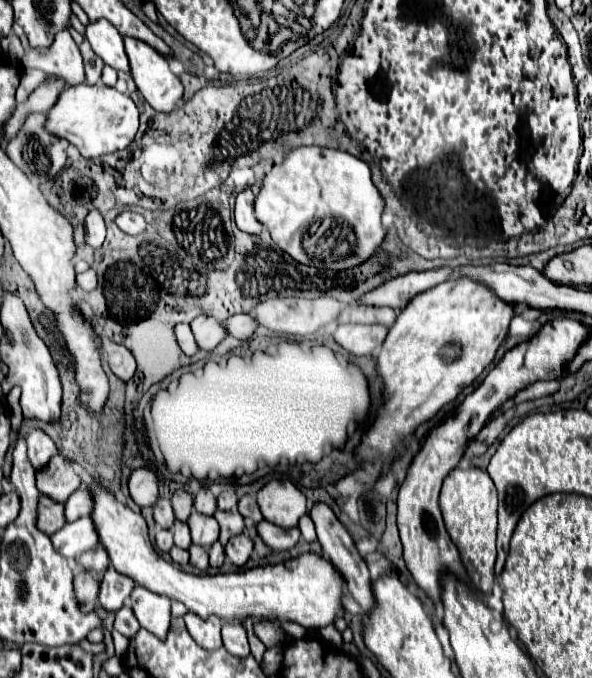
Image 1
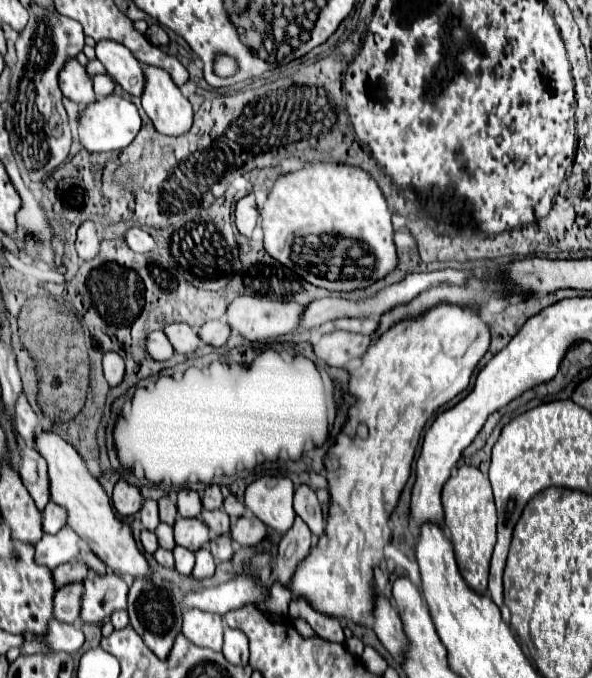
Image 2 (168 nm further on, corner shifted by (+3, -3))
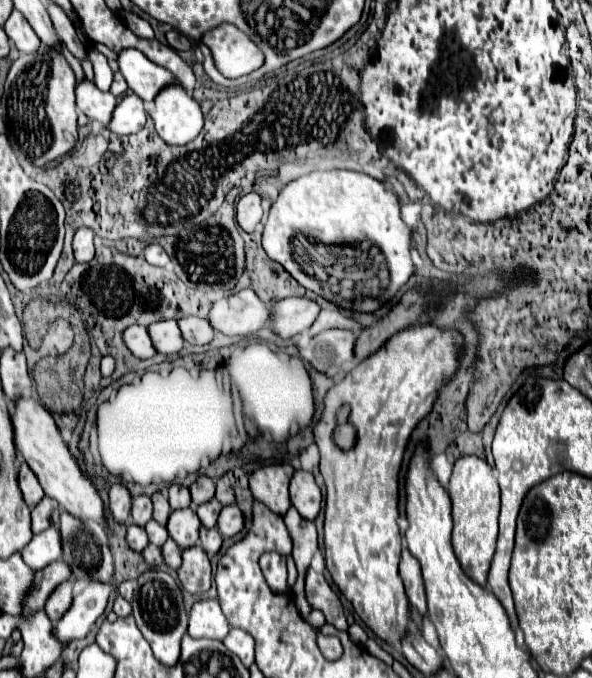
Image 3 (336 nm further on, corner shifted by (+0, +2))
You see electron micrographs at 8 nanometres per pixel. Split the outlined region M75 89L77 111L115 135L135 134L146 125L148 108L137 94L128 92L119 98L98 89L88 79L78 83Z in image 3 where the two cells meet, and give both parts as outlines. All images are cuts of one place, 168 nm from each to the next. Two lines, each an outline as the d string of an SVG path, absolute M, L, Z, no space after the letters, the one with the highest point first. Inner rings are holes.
M88 79L78 83L75 89L77 111L91 121L98 121L107 127L120 98L112 93L103 92L96 87L95 82Z
M133 92L123 95L112 113L107 129L115 135L127 135L140 132L146 125L148 108L142 99Z

